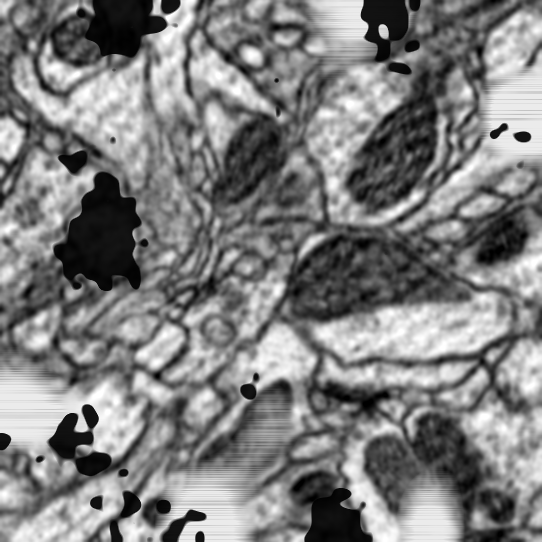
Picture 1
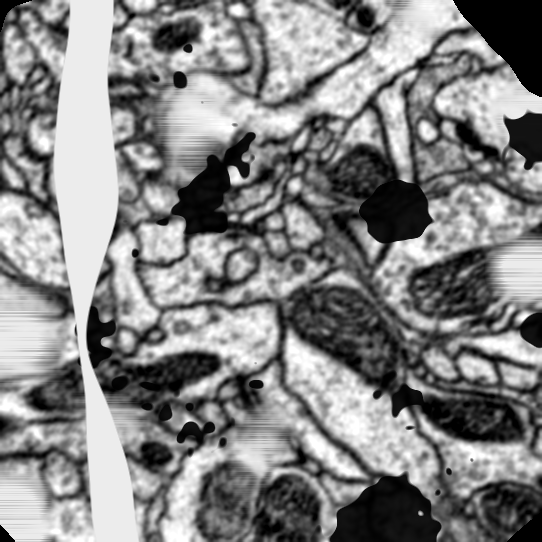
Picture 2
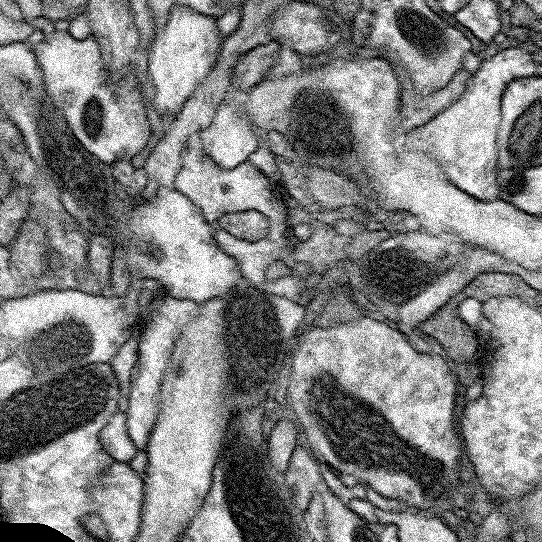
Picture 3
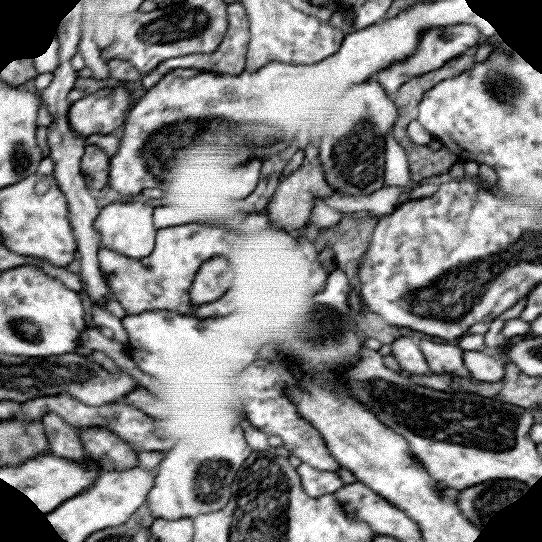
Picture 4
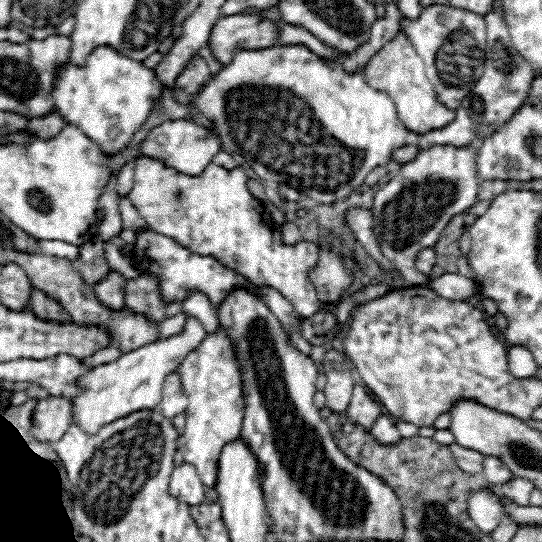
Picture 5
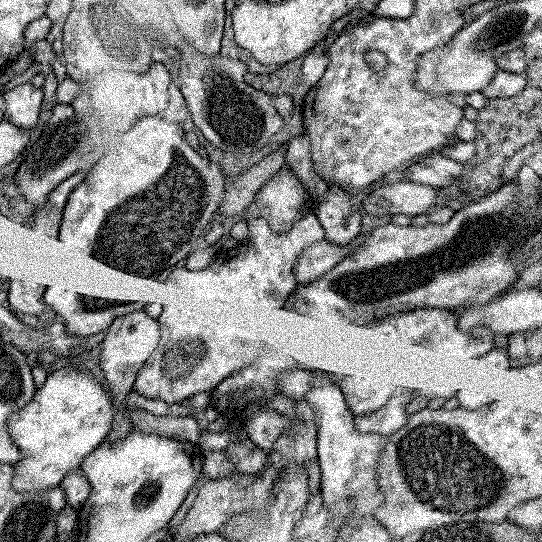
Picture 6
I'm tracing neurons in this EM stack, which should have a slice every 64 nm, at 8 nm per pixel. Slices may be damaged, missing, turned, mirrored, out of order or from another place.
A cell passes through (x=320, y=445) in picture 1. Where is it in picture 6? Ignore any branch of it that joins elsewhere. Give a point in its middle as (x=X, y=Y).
(x=247, y=458)

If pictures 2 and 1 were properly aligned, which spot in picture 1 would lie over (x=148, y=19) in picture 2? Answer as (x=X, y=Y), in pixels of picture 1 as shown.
(x=1, y=211)

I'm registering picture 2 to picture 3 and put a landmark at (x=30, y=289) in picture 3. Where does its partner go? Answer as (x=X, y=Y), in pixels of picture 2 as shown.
(x=162, y=493)

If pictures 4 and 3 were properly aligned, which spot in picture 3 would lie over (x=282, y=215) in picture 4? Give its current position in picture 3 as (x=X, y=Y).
(x=322, y=244)

